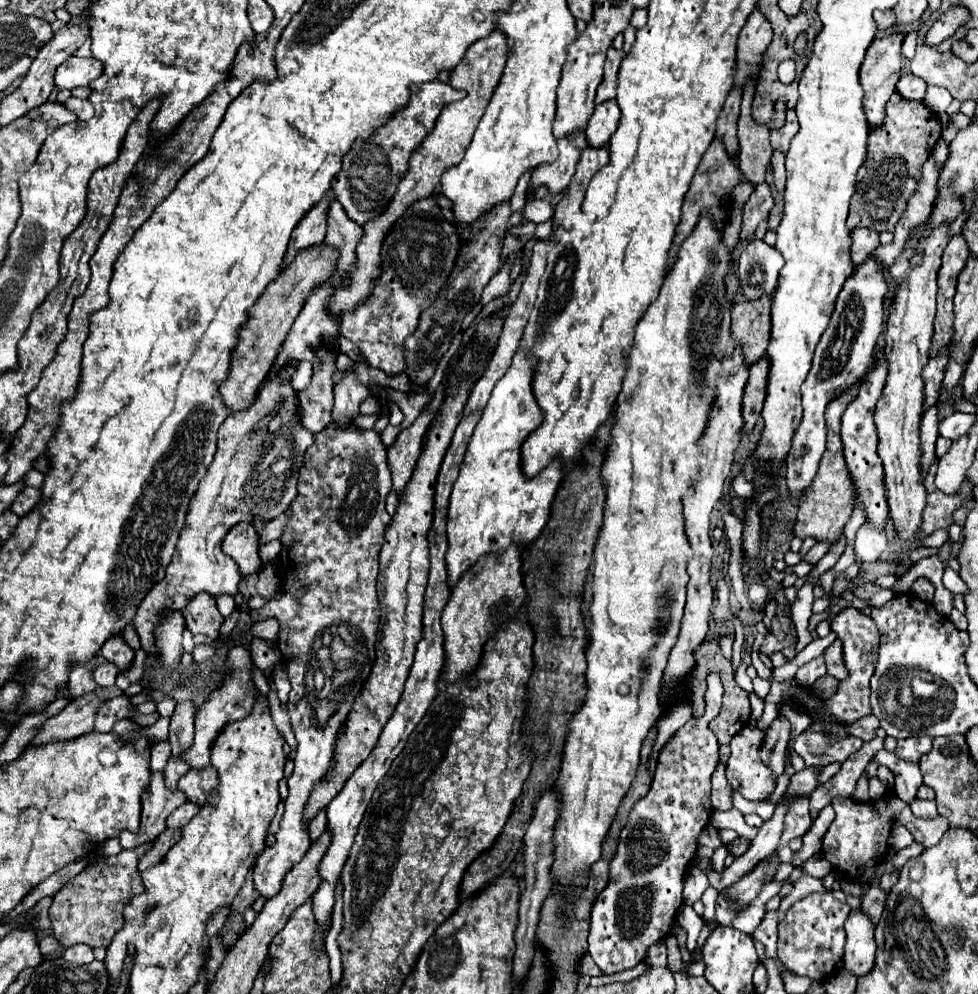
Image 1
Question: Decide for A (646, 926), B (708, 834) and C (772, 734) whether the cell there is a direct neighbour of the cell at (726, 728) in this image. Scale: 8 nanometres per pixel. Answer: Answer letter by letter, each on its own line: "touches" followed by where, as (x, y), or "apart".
A: touches (719, 709)
B: apart
C: apart

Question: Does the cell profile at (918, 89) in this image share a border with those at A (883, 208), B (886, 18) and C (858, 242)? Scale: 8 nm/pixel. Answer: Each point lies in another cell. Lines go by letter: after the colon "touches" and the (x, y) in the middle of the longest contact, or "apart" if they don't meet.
A: touches (906, 98)
B: apart
C: apart

